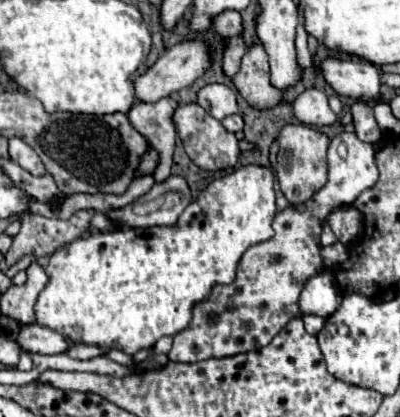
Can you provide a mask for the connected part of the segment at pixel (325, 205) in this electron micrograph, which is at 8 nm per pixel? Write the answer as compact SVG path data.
M339 133L333 137L329 151L327 151L327 177L329 181L325 183L323 189L319 189L317 193L313 193L313 197L301 205L291 205L283 211L277 213L275 221L273 221L273 229L275 235L269 241L251 245L245 255L239 261L237 267L237 277L233 283L229 285L215 285L209 299L205 301L205 311L203 311L203 301L195 305L193 309L193 321L189 323L187 329L183 329L181 333L177 333L173 337L173 349L169 351L169 359L171 361L185 361L185 363L195 363L195 361L203 361L203 359L211 359L211 357L231 357L237 353L247 353L259 347L265 347L273 341L273 337L295 317L301 317L301 309L299 309L299 295L303 291L303 285L317 273L323 271L331 271L329 267L325 267L323 257L321 257L321 229L325 223L329 223L329 215L335 209L341 207L351 207L355 203L355 199L369 187L373 187L377 183L377 167L373 161L373 145L361 141L355 133Z

